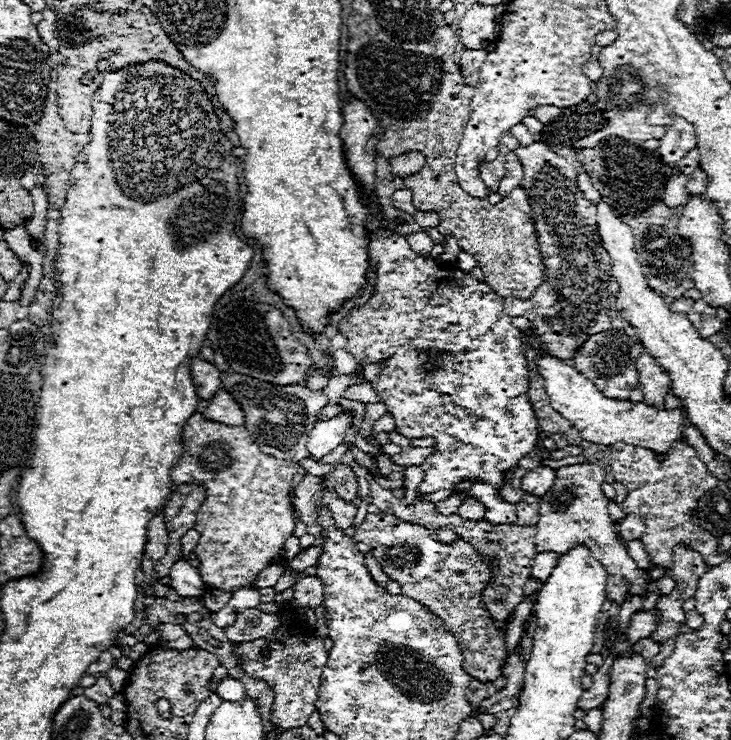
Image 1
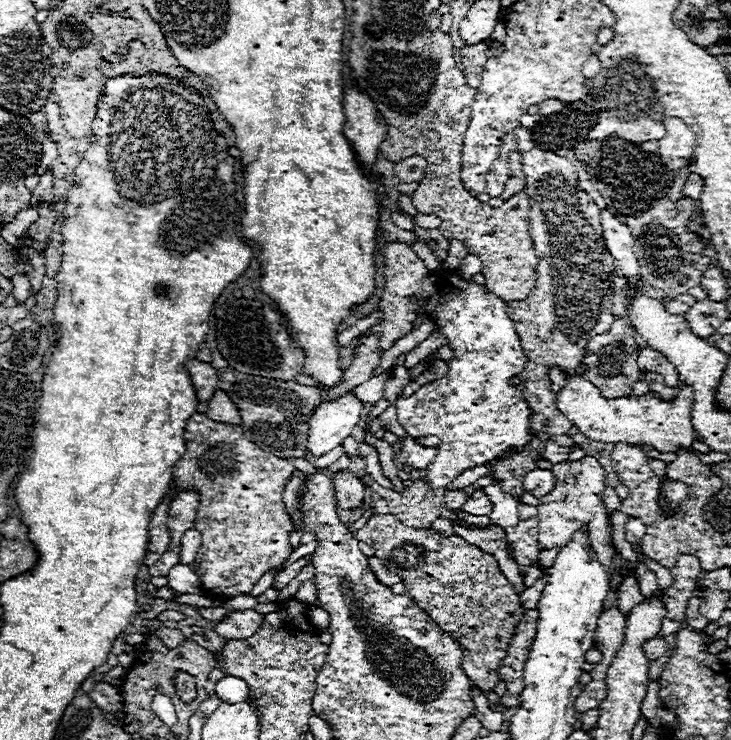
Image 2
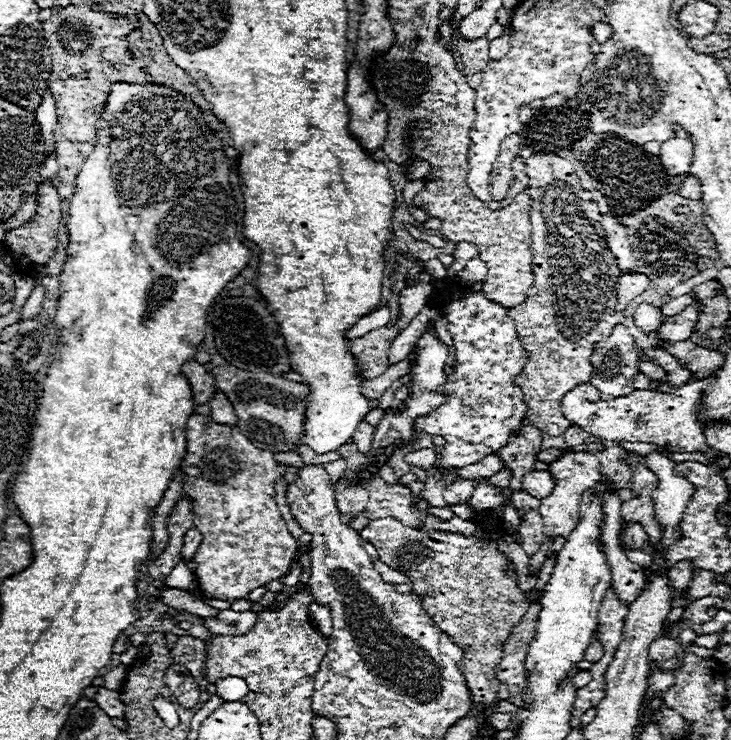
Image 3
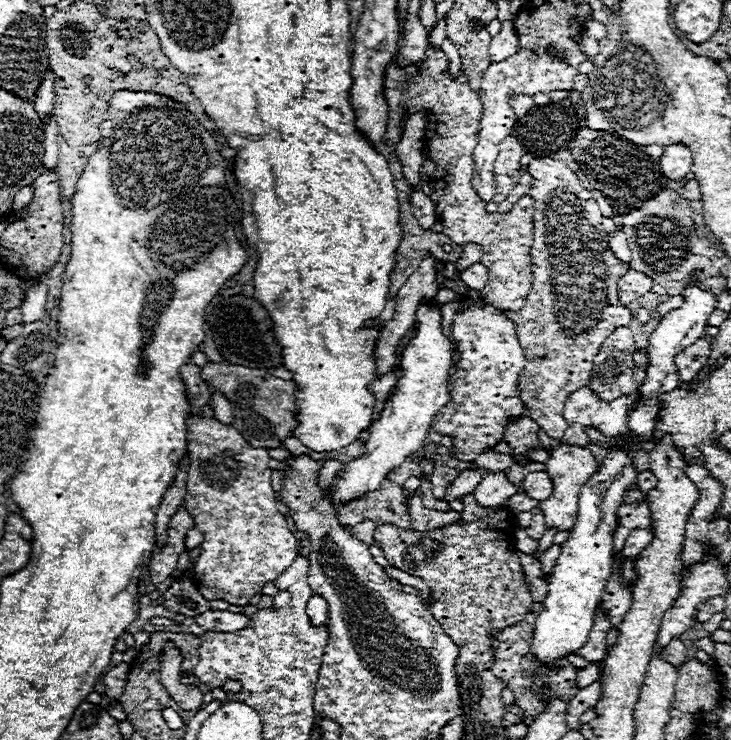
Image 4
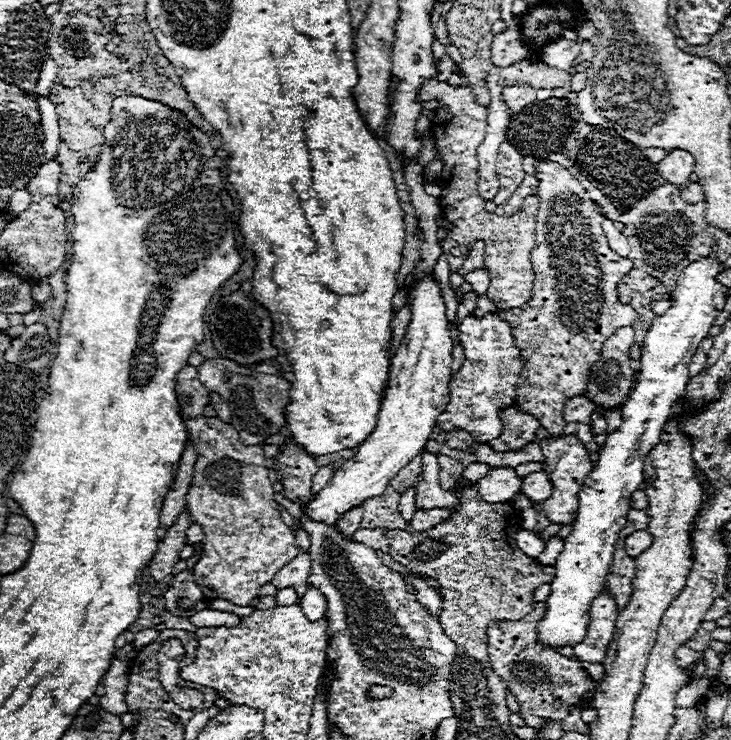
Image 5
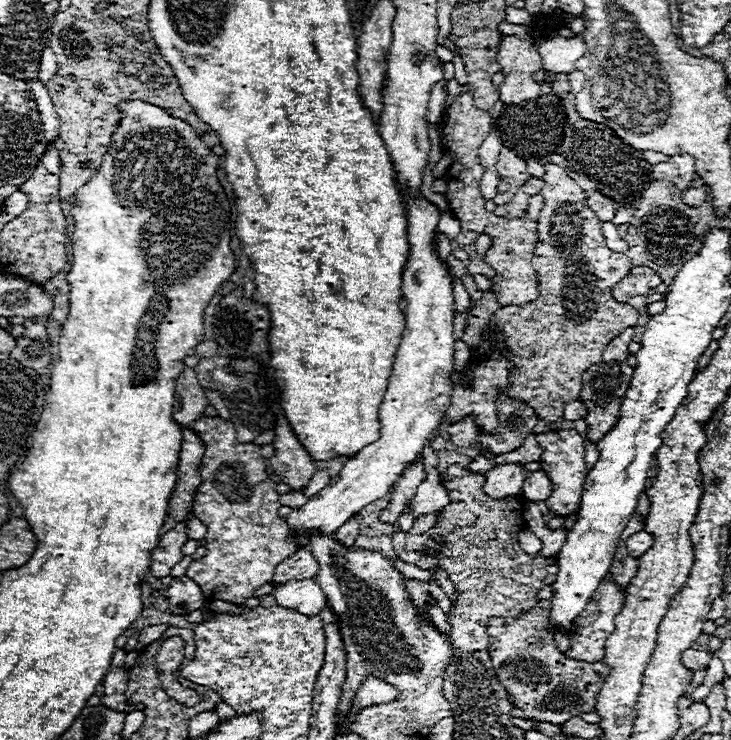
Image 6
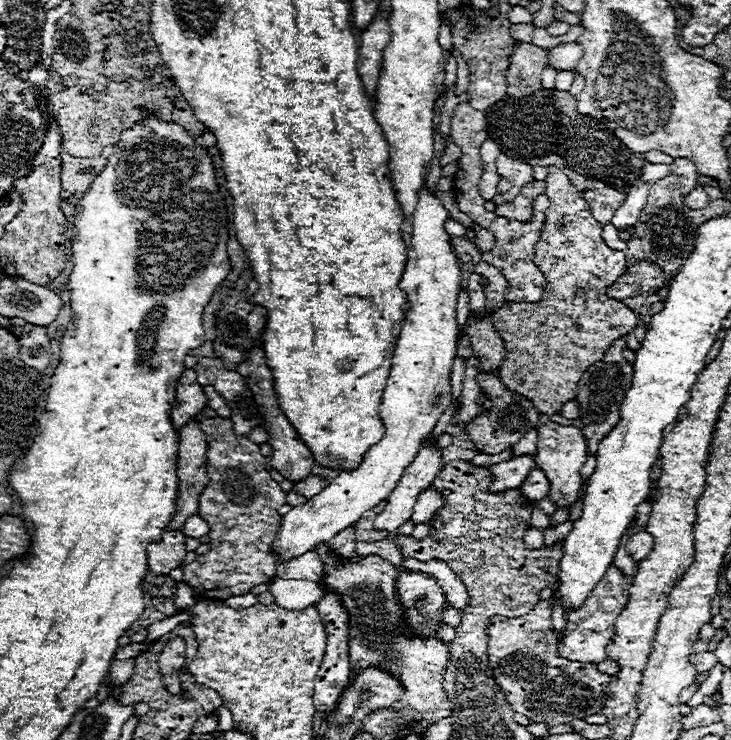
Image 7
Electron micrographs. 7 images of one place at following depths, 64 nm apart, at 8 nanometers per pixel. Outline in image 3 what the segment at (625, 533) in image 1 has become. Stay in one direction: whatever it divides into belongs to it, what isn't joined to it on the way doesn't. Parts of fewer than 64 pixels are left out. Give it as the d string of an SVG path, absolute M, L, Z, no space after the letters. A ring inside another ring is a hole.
M628 524L624 540L626 540L626 546L628 546L628 548L636 548L636 550L642 550L642 548L646 546L648 534L644 532L642 524Z

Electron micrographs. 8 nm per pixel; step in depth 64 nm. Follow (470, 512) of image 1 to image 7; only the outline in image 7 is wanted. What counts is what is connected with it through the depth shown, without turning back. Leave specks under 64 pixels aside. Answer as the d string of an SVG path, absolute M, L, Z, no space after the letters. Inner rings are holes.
M520 456L514 460L506 460L500 464L490 466L490 472L494 476L490 484L490 492L506 492L506 490L518 490L520 484L528 478L528 472L532 472L534 460L530 456Z

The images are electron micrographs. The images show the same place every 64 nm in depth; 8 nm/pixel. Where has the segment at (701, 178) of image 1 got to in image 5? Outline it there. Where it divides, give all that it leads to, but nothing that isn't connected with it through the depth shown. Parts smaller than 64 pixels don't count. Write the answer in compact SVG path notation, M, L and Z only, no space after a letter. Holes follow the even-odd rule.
M692 182L692 184L688 184L686 188L682 188L682 190L680 190L680 196L682 196L682 200L694 202L694 204L704 200L704 192L702 192L702 188L700 188L698 182Z

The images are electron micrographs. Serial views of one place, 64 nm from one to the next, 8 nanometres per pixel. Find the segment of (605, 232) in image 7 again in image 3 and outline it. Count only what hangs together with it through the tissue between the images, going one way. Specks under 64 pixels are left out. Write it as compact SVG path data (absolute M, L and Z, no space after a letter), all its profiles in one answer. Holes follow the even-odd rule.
M610 214L602 216L602 226L604 226L604 232L606 232L608 248L618 260L618 268L622 272L636 272L636 260L632 256L632 244L628 240L626 228Z

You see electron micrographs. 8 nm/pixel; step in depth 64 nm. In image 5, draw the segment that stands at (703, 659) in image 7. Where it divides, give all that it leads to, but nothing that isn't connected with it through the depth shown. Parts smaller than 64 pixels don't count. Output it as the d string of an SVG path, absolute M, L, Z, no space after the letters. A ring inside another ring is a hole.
M678 646L674 656L676 656L676 664L678 664L680 668L686 668L686 666L690 666L690 664L696 664L696 660L702 656L702 652L694 652L694 650L690 650L688 646Z

